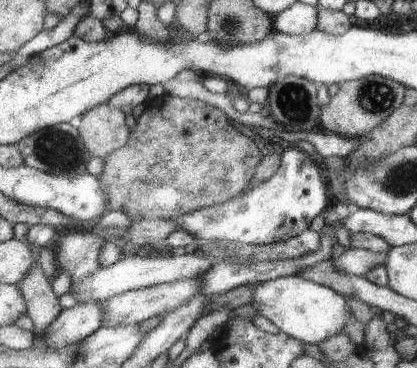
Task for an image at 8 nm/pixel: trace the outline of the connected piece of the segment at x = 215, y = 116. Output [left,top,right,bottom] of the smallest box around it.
[102,93,264,220]

